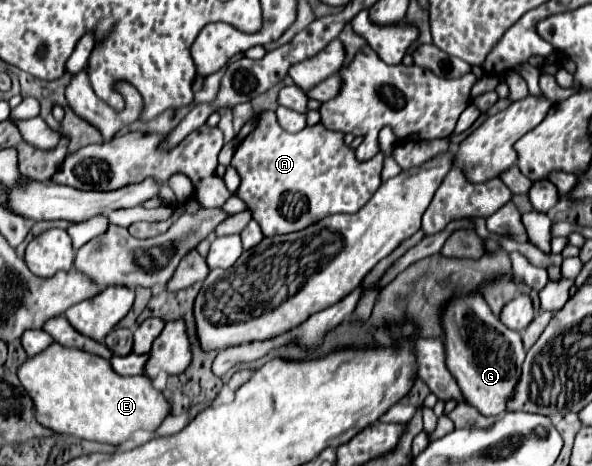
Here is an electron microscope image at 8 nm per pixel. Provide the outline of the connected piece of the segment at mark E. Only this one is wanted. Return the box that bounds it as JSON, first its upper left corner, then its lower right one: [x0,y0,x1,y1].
[19,343,171,445]

